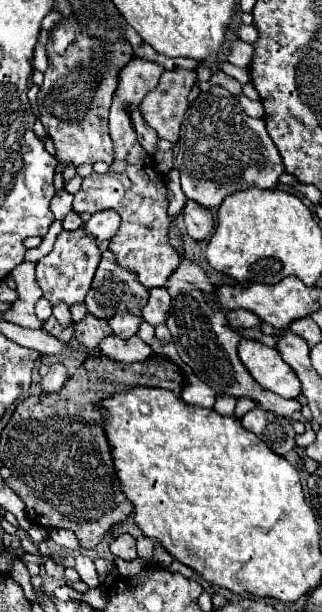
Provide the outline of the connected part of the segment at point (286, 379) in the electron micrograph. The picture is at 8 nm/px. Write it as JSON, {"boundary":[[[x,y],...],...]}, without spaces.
{"boundary":[[[240,340],[238,356],[262,388],[276,392],[282,398],[300,396],[300,380],[294,370],[282,362],[276,348],[264,346],[256,340]]]}

